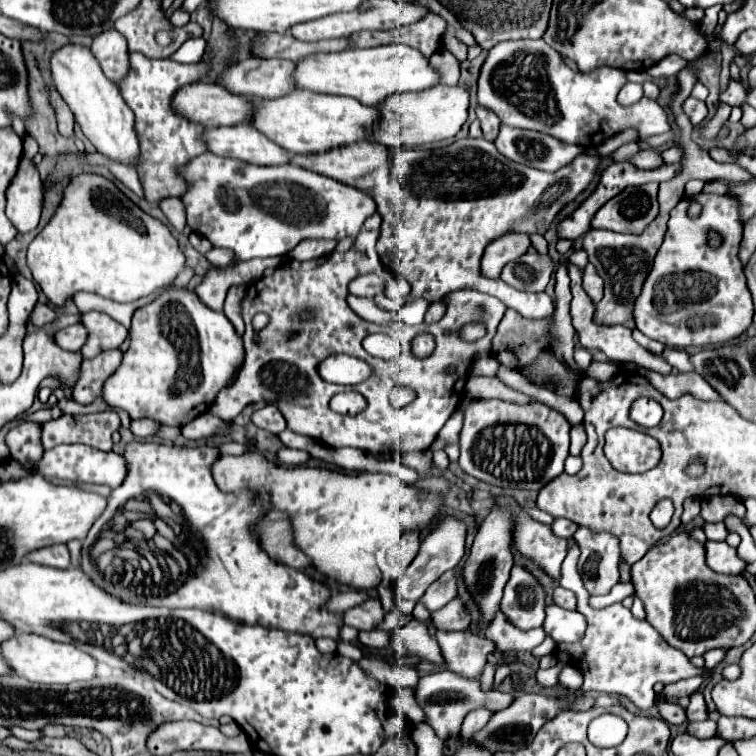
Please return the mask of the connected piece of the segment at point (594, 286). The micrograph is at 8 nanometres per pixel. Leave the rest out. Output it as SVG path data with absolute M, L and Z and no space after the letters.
M585 267L583 271L583 289L589 293L593 303L599 303L603 299L603 279L593 267Z

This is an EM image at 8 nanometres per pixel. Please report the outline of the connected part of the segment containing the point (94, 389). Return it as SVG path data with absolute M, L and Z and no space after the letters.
M101 351L95 359L83 359L81 371L79 371L79 383L75 383L73 397L77 403L89 405L95 397L101 395L101 387L109 375L119 367L121 363L121 351Z

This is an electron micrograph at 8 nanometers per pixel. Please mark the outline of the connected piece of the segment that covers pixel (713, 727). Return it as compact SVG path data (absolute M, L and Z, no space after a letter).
M707 719L707 721L699 721L699 723L689 723L687 725L687 733L699 737L699 739L707 739L711 735L717 733L717 723Z

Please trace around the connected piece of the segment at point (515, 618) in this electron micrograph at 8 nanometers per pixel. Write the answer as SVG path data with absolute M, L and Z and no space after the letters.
M513 567L501 601L501 613L507 617L507 621L525 631L541 627L545 615L543 607L545 593L535 577L523 567Z

